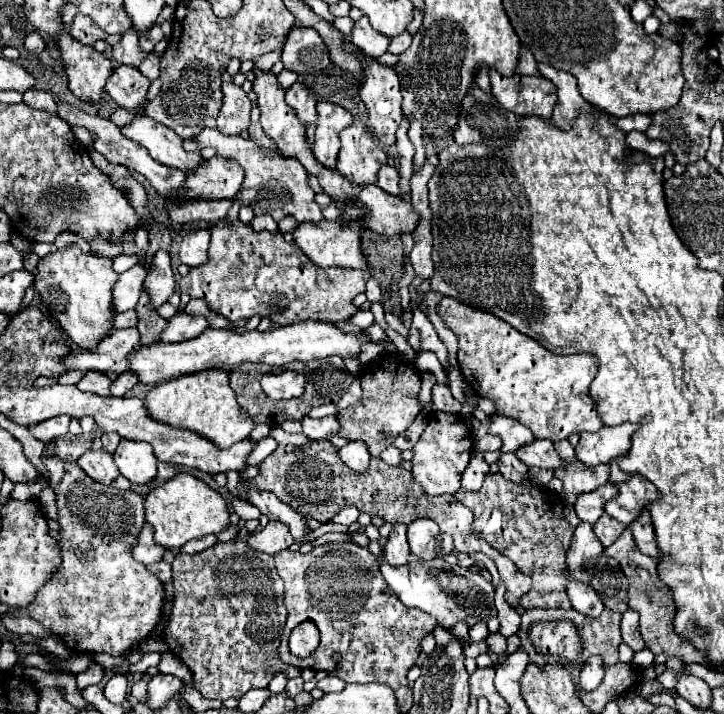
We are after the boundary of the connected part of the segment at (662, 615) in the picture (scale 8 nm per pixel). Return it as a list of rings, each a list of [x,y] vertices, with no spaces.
[[[626,529],[622,533],[622,537],[618,537],[618,541],[614,541],[610,547],[606,547],[606,555],[614,557],[620,567],[624,567],[624,573],[628,577],[630,589],[628,589],[628,605],[630,609],[634,609],[640,615],[640,633],[642,639],[646,643],[646,647],[658,655],[664,653],[668,657],[678,657],[686,663],[700,663],[706,665],[706,659],[702,657],[702,653],[698,653],[698,649],[694,649],[694,645],[690,645],[688,639],[678,637],[678,633],[674,633],[674,603],[670,597],[670,591],[662,585],[662,581],[658,581],[658,573],[656,573],[656,559],[642,555],[638,551],[638,547],[634,545],[632,533]]]

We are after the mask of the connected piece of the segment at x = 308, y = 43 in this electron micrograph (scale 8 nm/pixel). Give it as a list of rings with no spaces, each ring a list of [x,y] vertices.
[[[292,27],[282,49],[284,69],[298,75],[316,73],[330,65],[328,49],[312,27]]]

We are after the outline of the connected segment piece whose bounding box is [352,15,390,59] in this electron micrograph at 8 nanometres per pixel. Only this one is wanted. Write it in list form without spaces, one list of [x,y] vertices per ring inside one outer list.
[[[366,15],[356,21],[354,33],[352,33],[352,41],[354,41],[354,45],[358,45],[366,55],[370,55],[370,57],[374,57],[374,59],[378,59],[380,55],[384,55],[384,53],[388,51],[388,45],[390,45],[390,37],[374,31],[372,25],[368,23],[368,17],[366,17]]]

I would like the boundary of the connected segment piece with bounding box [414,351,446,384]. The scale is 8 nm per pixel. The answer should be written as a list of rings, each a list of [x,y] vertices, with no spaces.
[[[423,351],[416,356],[414,365],[421,372],[432,371],[437,382],[445,384],[446,375],[444,369],[434,352]]]

